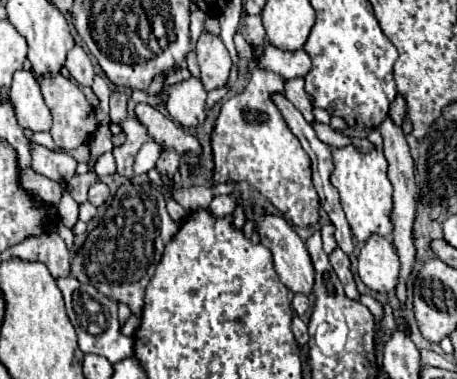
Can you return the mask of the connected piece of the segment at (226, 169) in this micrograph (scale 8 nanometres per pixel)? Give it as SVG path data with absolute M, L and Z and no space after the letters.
M262 67L252 69L252 77L244 93L224 101L222 111L210 135L212 147L212 183L246 181L268 197L294 225L306 227L318 223L318 195L312 185L310 157L288 129L280 109L272 101L274 93L282 93L284 79Z

